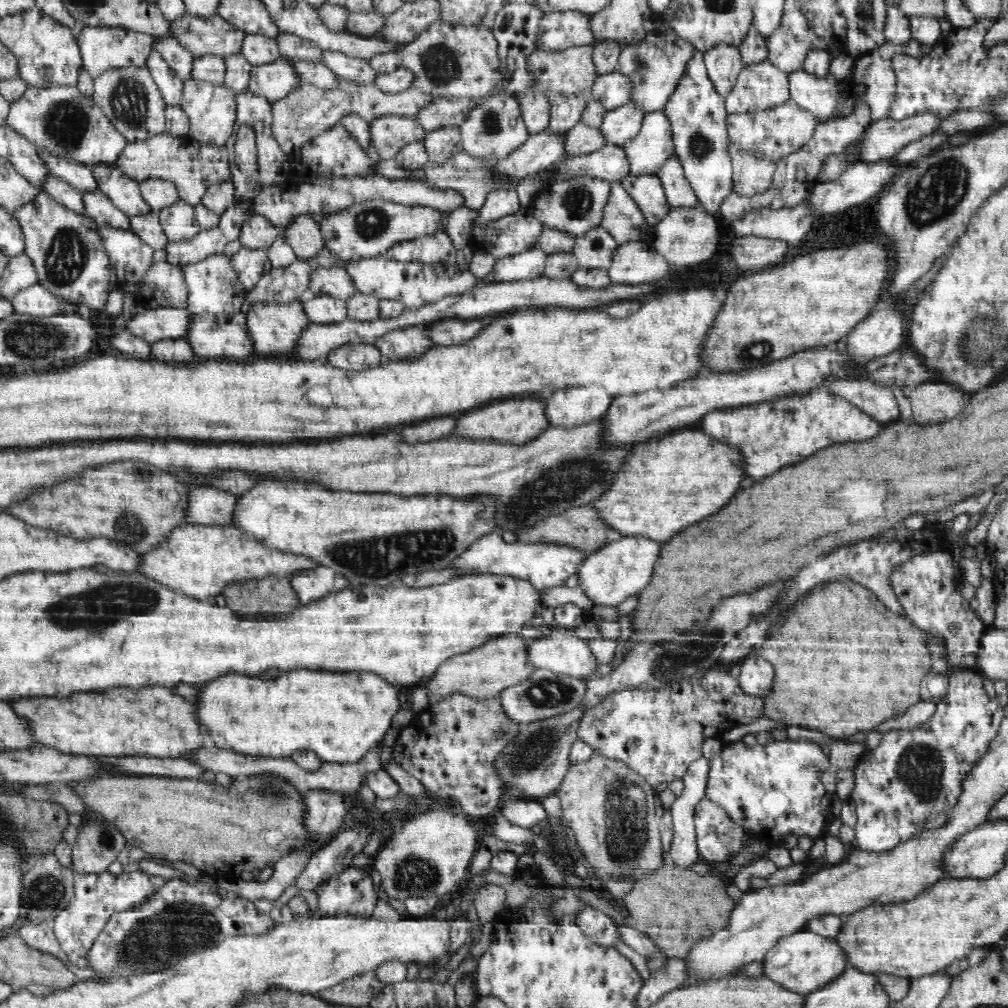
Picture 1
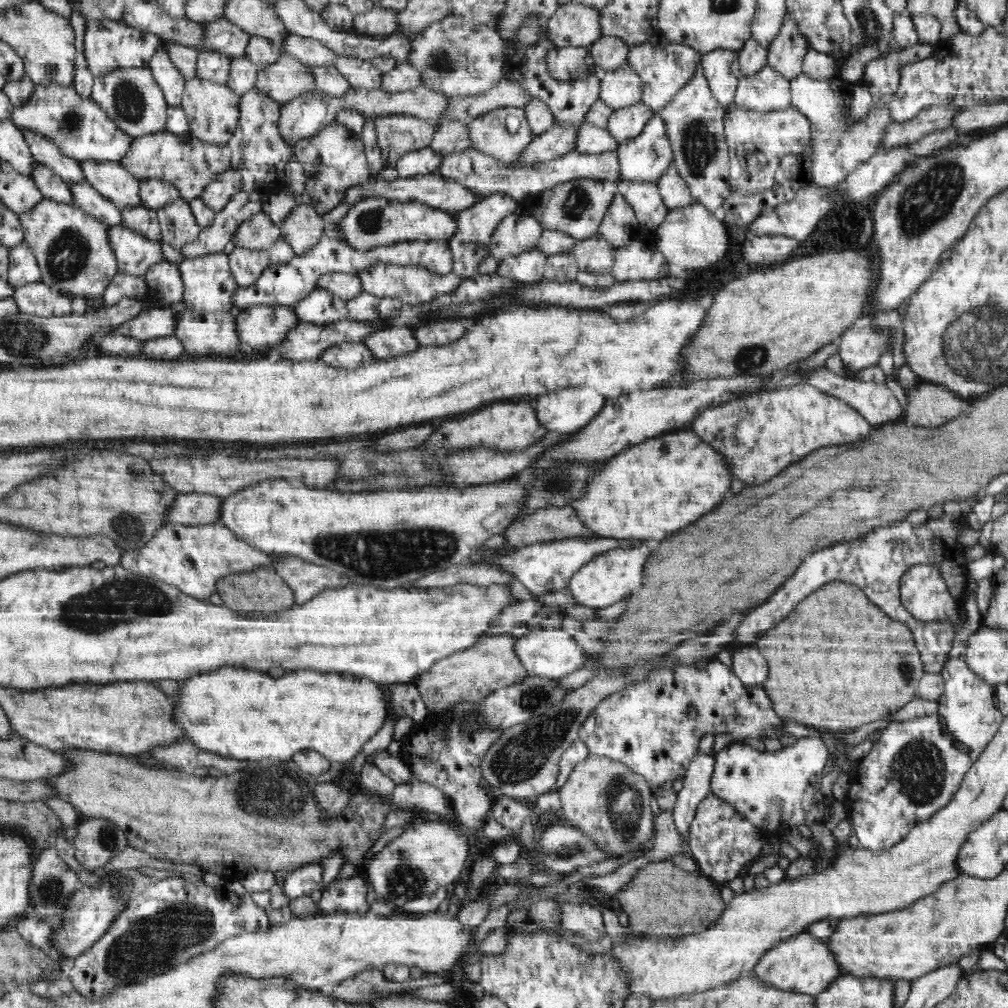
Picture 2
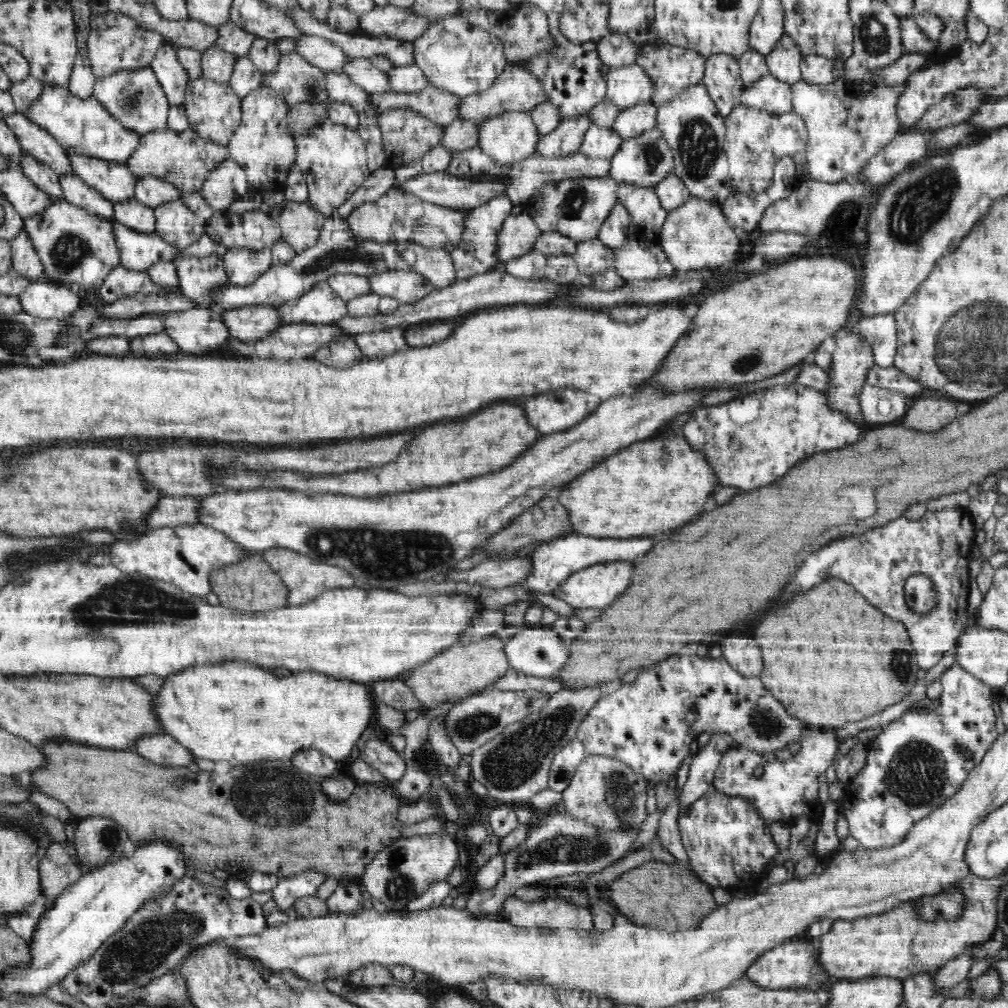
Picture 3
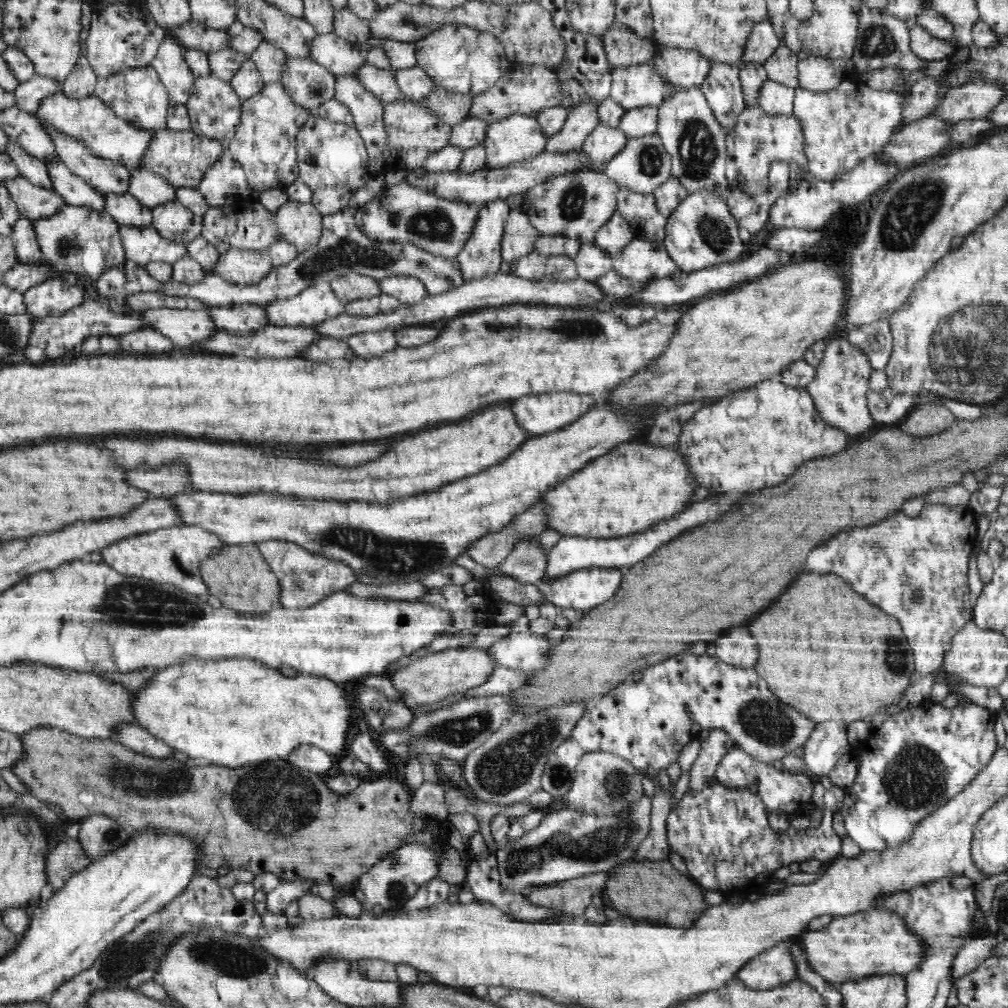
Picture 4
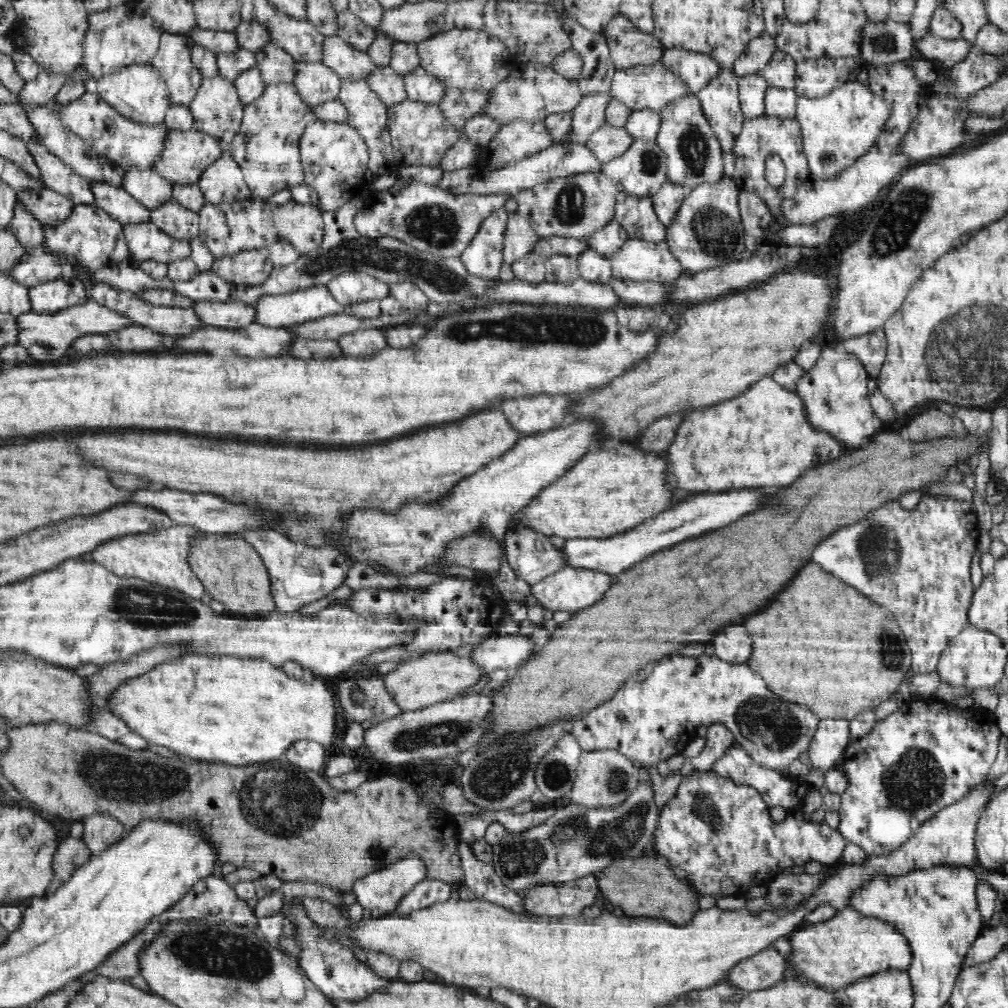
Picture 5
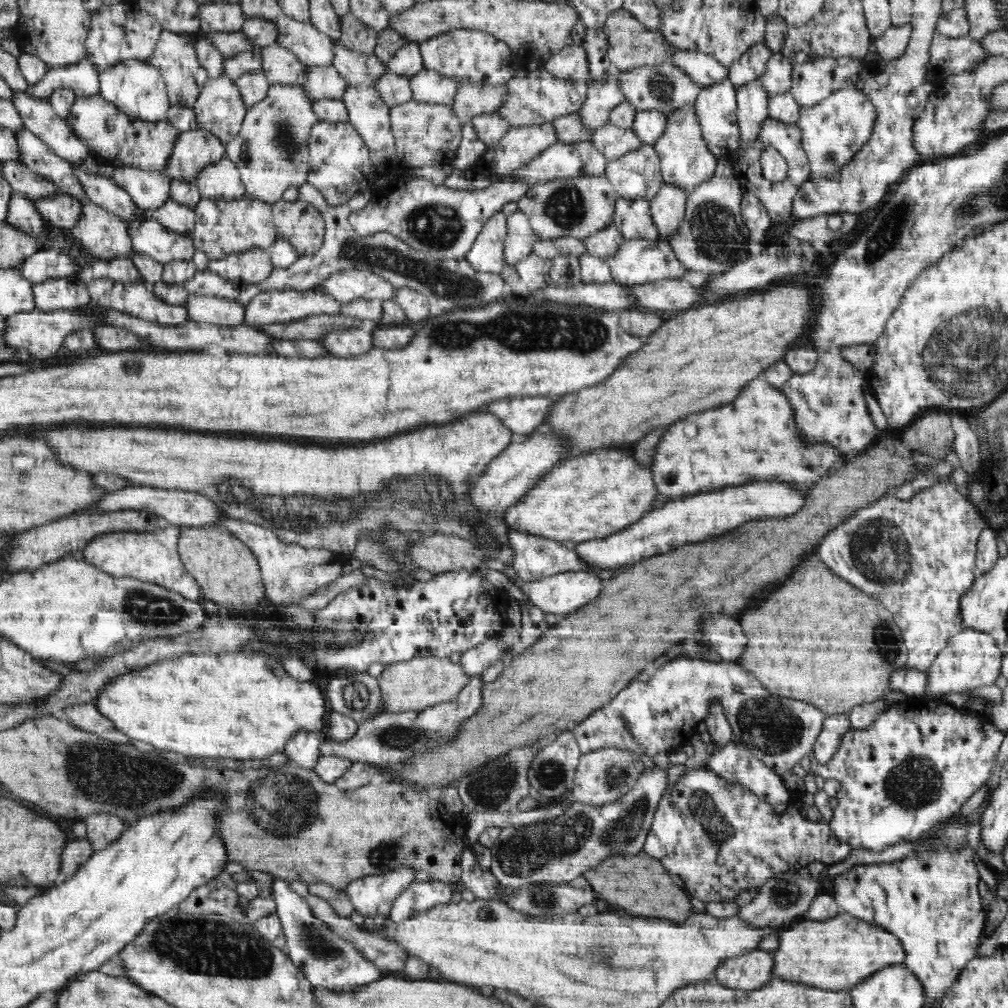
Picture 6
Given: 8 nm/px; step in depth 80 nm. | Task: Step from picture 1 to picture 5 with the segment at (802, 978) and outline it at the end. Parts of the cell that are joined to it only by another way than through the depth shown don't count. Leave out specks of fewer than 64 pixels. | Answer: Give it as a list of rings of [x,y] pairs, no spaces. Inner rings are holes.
[[[773,946],[765,948],[764,951],[758,952],[757,955],[749,956],[748,959],[741,960],[732,970],[729,972],[727,983],[730,985],[737,985],[738,988],[745,989],[748,992],[764,990],[770,987],[776,986],[782,979],[787,978],[784,972],[788,971],[788,961],[785,960],[785,956],[778,953]]]

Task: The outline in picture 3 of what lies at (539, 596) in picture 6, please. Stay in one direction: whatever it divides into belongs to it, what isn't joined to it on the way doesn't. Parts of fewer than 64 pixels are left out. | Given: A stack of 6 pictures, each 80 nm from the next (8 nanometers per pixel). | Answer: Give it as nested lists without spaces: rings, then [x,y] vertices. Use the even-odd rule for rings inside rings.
[[[632,559],[598,562],[588,568],[583,568],[566,580],[561,587],[552,594],[560,600],[566,601],[572,608],[599,608],[607,607],[614,599],[624,594],[634,584],[636,576],[636,562]]]

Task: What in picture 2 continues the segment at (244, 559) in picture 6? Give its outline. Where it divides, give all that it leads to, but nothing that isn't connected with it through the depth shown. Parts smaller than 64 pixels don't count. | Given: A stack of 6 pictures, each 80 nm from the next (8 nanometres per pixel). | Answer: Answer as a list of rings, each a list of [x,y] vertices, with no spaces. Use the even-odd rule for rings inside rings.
[[[258,567],[254,571],[244,571],[241,575],[226,576],[218,580],[217,592],[223,605],[241,614],[258,615],[272,611],[285,611],[295,606],[292,589],[272,567]]]

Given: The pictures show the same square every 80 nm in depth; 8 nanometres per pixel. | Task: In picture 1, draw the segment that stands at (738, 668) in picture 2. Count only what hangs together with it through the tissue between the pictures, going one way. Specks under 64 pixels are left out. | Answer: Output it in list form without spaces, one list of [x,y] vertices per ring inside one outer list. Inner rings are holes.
[[[760,655],[744,657],[740,662],[738,682],[744,693],[765,698],[772,688],[774,668]]]

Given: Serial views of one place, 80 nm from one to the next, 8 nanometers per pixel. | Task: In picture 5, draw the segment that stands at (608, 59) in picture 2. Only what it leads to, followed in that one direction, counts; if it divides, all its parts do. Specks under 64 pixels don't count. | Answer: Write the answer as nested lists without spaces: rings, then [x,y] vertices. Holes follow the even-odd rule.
[[[622,14],[614,15],[603,33],[616,70],[658,63],[666,49],[658,37],[638,31]]]

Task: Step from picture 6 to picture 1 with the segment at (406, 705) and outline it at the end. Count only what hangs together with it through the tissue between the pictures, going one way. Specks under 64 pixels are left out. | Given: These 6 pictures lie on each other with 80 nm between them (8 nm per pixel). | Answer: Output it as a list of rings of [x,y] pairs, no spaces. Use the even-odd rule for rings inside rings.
[[[519,634],[499,636],[488,643],[484,643],[476,650],[464,655],[453,656],[442,663],[432,678],[423,680],[419,685],[429,692],[429,704],[432,705],[451,693],[464,693],[466,696],[480,700],[498,697],[507,688],[520,684],[536,671],[536,665],[530,661],[530,643]]]

